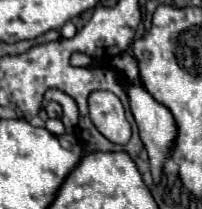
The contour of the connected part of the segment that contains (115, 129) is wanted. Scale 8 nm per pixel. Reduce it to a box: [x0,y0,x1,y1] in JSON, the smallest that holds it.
[88,91,130,143]

